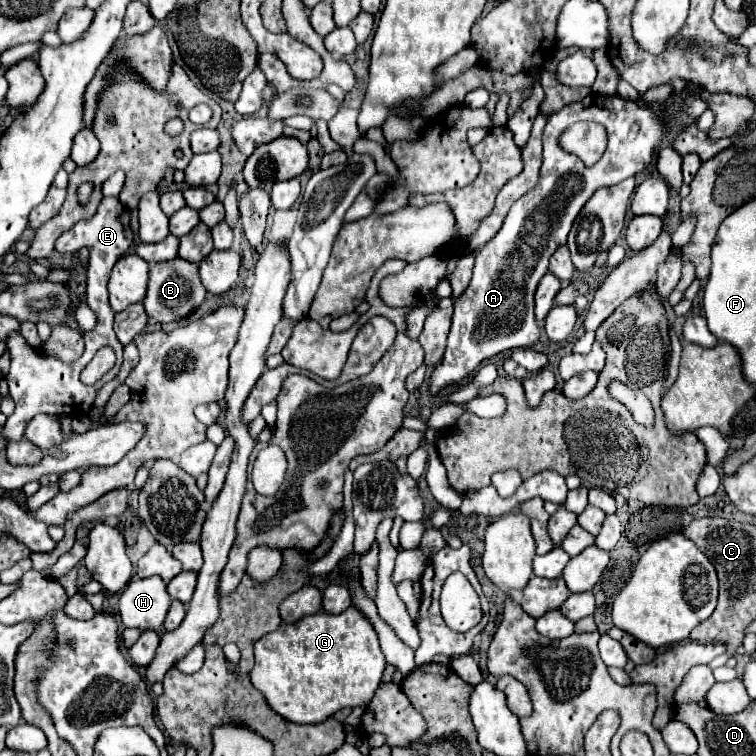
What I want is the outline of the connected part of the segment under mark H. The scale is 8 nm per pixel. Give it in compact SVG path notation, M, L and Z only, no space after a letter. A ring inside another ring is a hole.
M156 575L128 583L118 601L124 627L136 627L140 631L160 629L168 607L170 595L166 591L166 583Z

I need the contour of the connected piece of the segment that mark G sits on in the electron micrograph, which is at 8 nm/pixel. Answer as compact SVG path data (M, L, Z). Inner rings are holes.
M350 607L338 615L330 615L326 611L320 611L316 615L302 617L296 623L282 623L276 631L264 635L254 645L256 653L256 665L250 671L252 685L264 693L266 703L274 713L284 717L292 723L322 723L324 719L332 717L336 711L344 707L368 707L374 691L380 685L382 671L386 667L384 655L380 651L378 635L374 627L368 623L368 619L356 609Z

